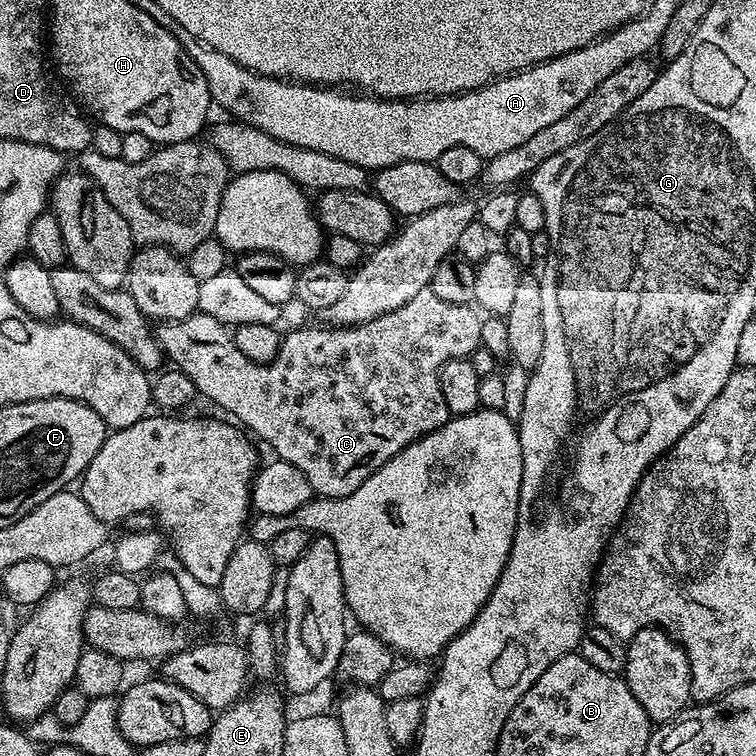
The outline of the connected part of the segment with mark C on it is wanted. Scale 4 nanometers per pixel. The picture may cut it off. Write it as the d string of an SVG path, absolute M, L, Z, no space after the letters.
M426 287L414 294L406 306L398 306L398 310L390 310L390 314L382 314L382 318L374 318L357 328L319 326L298 328L289 336L287 333L281 339L278 354L268 364L250 362L238 350L229 329L202 311L182 320L161 323L154 333L163 355L175 363L177 371L186 373L201 397L225 408L229 417L237 416L232 418L257 441L265 440L279 459L298 466L317 497L340 500L354 494L394 454L448 423L440 371L446 362L471 357L480 347L481 319L475 307L442 302L431 287Z

